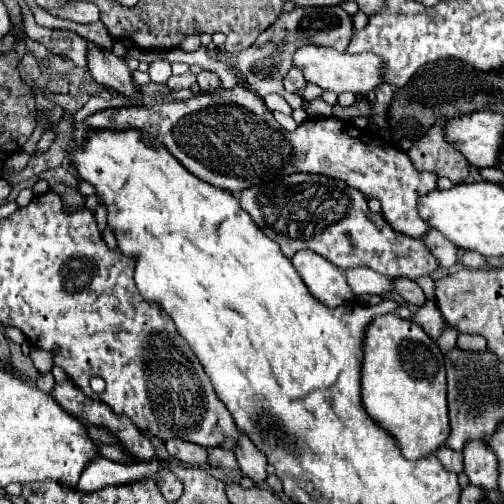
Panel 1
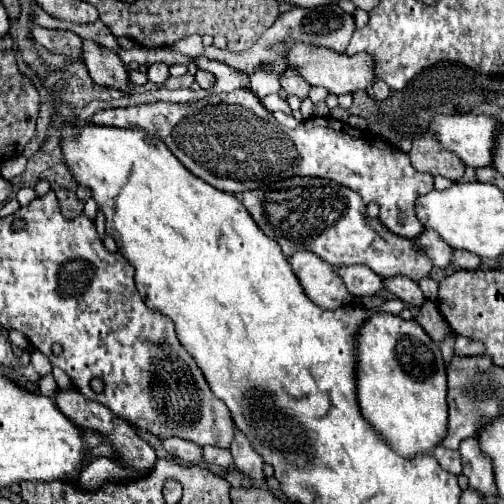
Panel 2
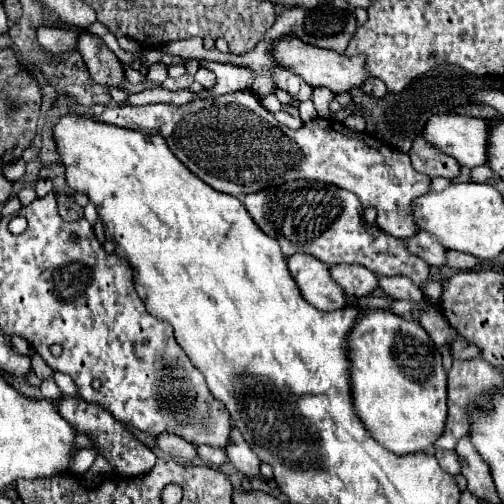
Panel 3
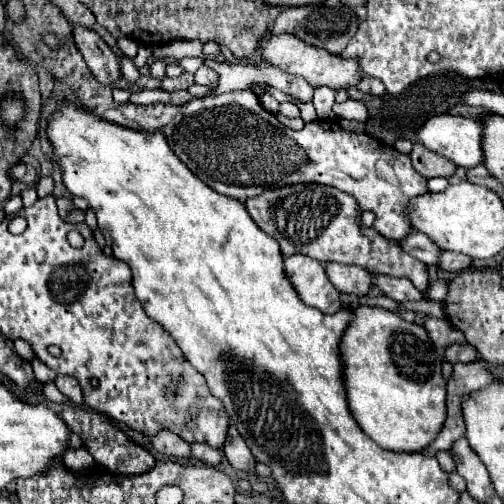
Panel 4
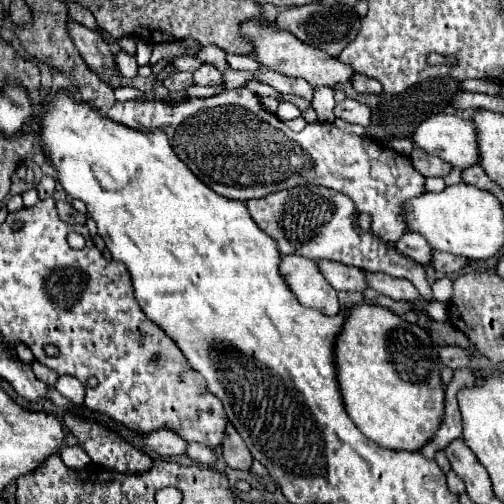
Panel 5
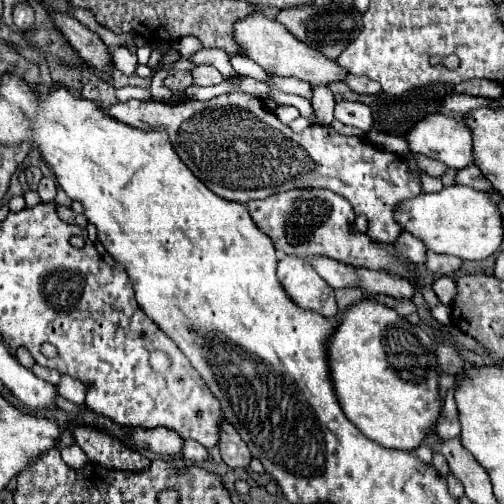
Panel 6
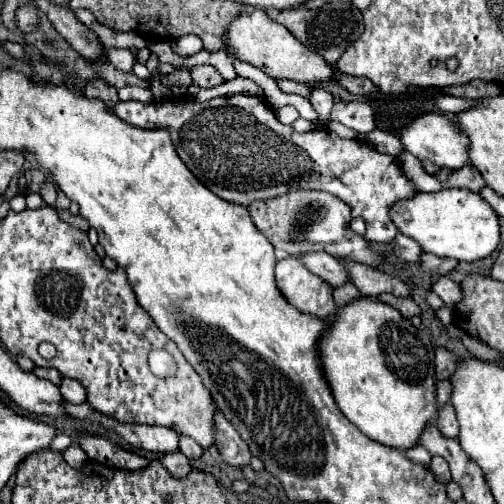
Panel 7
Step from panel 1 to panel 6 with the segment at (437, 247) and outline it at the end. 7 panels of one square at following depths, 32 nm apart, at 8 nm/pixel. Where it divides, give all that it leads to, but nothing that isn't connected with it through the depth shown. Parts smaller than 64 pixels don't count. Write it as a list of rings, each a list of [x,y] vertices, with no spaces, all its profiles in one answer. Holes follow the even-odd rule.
[[[406,232],[398,236],[398,240],[394,242],[394,254],[406,262],[412,264],[424,264],[424,256],[426,256],[426,248],[424,244],[420,244],[420,240],[416,240],[414,236],[408,236]]]

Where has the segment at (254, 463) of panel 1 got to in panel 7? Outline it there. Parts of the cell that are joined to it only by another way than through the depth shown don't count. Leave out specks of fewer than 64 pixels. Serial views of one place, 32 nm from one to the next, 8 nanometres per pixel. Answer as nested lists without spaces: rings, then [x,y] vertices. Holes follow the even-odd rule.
[[[218,410],[214,412],[214,446],[218,448],[222,460],[230,466],[246,466],[252,460],[248,444],[244,444],[240,434]]]

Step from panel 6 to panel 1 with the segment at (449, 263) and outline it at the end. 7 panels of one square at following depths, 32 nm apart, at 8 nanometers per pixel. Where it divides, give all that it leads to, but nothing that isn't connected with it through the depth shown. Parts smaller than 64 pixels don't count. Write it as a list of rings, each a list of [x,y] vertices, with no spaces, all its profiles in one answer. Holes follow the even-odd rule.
[[[458,250],[458,264],[466,266],[466,268],[480,268],[486,264],[486,258],[476,254],[476,252],[468,252],[468,250]]]

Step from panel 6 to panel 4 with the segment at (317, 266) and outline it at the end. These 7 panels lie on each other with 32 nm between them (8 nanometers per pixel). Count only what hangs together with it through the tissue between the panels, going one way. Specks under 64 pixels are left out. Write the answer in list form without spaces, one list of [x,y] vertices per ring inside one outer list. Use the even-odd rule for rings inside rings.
[[[324,262],[322,266],[324,266],[328,280],[340,292],[364,296],[372,288],[370,274],[360,266],[346,266],[346,264],[338,264],[338,262]]]

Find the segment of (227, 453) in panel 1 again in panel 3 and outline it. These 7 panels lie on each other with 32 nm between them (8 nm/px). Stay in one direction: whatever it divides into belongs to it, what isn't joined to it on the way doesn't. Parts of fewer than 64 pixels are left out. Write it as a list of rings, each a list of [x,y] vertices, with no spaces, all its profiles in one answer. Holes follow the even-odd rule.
[[[208,444],[196,446],[196,452],[198,452],[198,456],[204,458],[206,464],[212,466],[212,468],[218,468],[220,464],[224,464],[224,462],[228,460],[228,458],[226,458],[226,452],[224,452],[222,448],[212,448],[212,446],[208,446]]]

